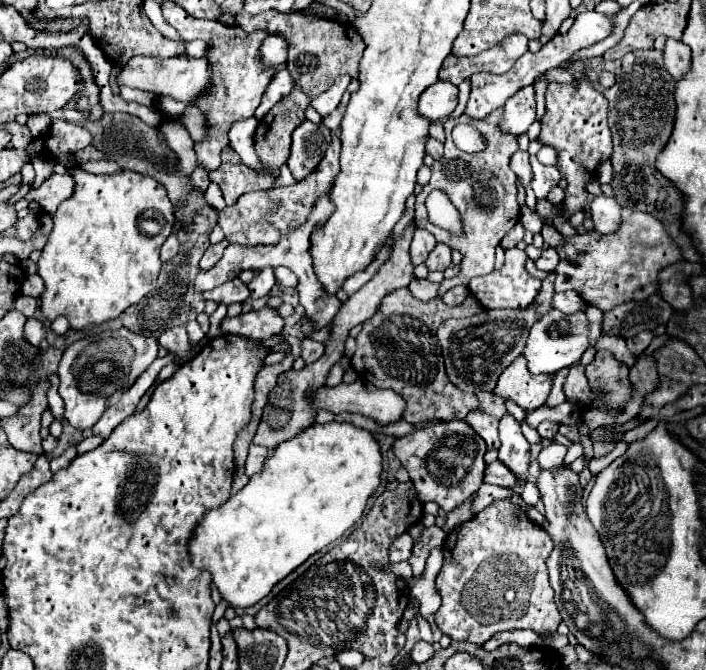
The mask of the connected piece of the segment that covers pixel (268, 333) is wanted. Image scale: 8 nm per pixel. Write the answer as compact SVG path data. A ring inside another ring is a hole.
M263 307L261 311L243 313L235 319L225 317L221 323L221 331L236 335L252 337L253 339L269 339L283 333L283 317L277 313L277 309Z

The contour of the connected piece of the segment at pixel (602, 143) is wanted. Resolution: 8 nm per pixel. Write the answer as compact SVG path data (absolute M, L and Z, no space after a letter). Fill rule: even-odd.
M581 79L577 85L567 83L551 83L547 87L547 111L541 119L539 141L557 151L557 169L563 173L567 181L565 189L565 211L557 211L547 199L537 201L537 213L545 219L545 223L553 223L553 217L561 215L569 219L575 211L583 211L587 203L585 185L593 179L595 167L601 161L611 159L611 131L607 127L607 101L603 93L595 91L587 79Z

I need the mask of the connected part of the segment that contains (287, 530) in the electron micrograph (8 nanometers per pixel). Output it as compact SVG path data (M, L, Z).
M335 421L307 427L297 437L277 445L261 473L253 475L241 491L225 501L225 505L205 511L205 517L201 517L189 541L189 557L193 565L211 573L211 581L229 607L247 609L269 595L273 585L285 579L311 555L337 541L363 515L367 499L379 487L381 469L379 443L369 431Z

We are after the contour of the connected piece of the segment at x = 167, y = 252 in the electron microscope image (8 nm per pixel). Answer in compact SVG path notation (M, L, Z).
M171 233L167 237L167 241L163 243L163 247L161 247L161 259L169 261L169 259L173 259L177 255L177 251L179 251L179 241L177 241L177 235Z

